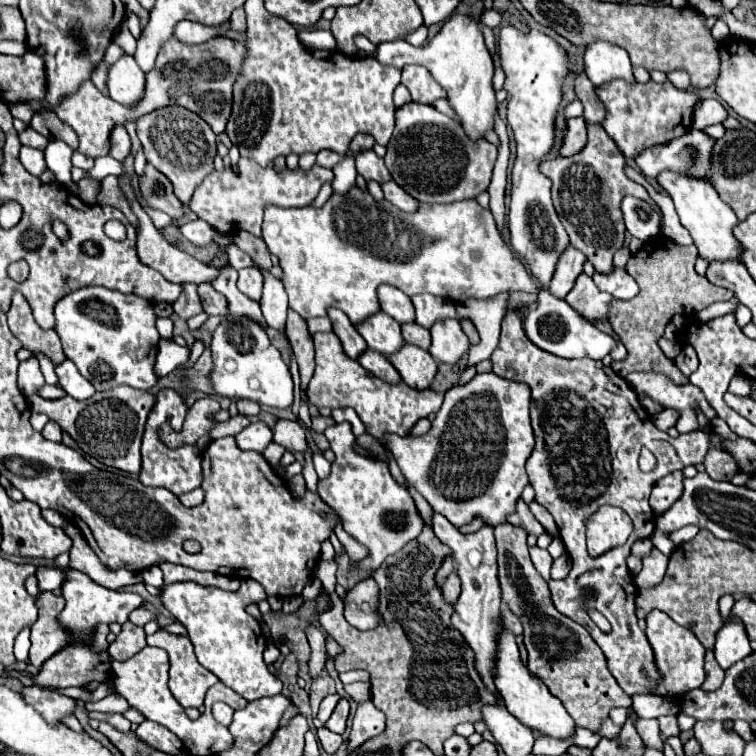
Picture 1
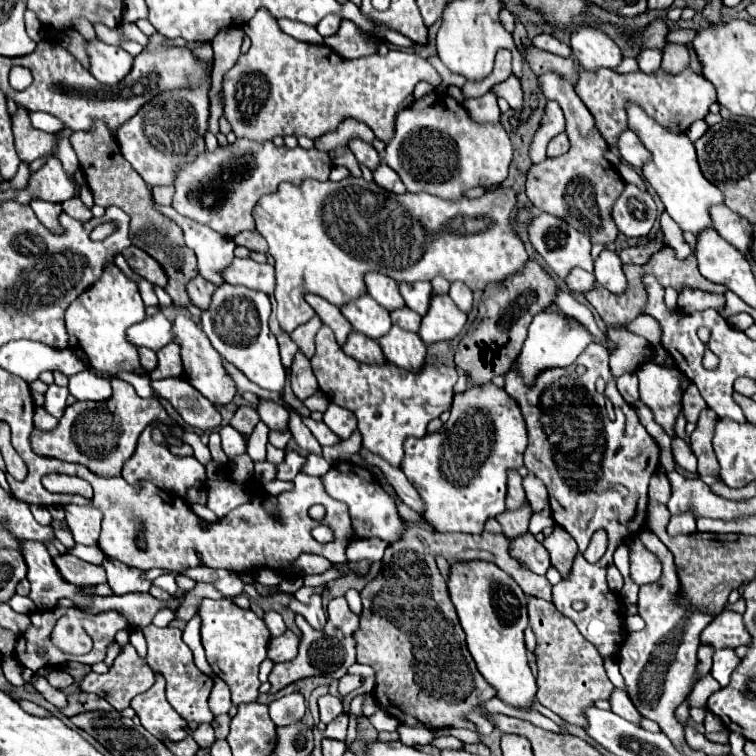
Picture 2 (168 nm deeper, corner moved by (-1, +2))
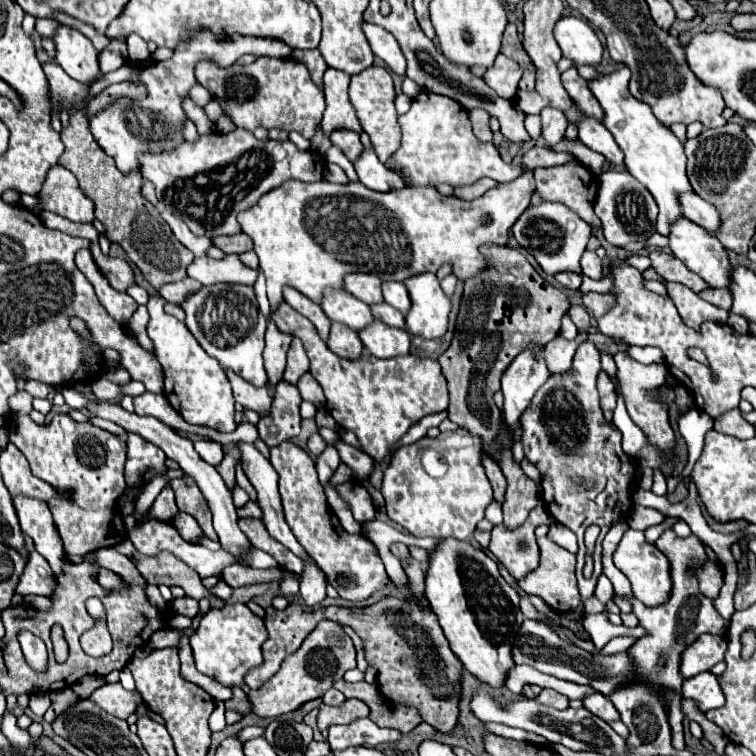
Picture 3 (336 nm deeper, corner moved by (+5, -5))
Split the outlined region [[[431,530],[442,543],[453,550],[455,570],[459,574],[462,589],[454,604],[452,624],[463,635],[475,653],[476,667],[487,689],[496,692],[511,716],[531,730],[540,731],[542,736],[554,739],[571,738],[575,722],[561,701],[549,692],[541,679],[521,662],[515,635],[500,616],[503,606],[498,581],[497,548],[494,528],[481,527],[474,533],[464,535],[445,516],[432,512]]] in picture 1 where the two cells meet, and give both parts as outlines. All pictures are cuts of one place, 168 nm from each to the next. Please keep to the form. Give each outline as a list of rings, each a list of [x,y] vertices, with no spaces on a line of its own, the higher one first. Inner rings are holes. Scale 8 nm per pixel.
[[[432,512],[431,530],[442,543],[453,550],[455,570],[459,574],[462,589],[454,604],[452,624],[463,635],[475,653],[476,667],[487,689],[496,692],[494,668],[497,633],[502,628],[500,610],[503,606],[501,588],[498,581],[497,548],[494,528],[481,527],[474,533],[464,535],[445,516]]]
[[[503,623],[501,630],[497,633],[496,642],[494,684],[497,696],[502,699],[507,712],[531,730],[540,731],[542,736],[554,739],[567,740],[567,738],[571,738],[576,727],[573,718],[567,713],[561,701],[558,701],[557,697],[549,692],[548,686],[521,662],[515,637]]]

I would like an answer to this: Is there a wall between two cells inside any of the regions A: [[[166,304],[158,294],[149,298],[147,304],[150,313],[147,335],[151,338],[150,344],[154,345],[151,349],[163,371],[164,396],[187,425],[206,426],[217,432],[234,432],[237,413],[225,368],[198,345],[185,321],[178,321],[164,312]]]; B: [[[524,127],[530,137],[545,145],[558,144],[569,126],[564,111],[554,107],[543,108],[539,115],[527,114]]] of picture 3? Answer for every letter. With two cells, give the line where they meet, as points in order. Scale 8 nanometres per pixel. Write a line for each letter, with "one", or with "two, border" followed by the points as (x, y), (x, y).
A: one
B: two, border (539, 114), (541, 119), (541, 141)

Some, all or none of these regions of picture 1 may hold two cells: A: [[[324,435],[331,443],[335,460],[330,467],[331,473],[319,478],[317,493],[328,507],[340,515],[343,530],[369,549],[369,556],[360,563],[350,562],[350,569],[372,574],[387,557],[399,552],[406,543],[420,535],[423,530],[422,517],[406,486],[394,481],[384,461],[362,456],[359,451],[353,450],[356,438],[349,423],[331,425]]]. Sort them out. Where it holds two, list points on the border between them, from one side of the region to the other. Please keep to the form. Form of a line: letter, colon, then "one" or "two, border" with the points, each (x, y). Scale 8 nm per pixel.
A: one

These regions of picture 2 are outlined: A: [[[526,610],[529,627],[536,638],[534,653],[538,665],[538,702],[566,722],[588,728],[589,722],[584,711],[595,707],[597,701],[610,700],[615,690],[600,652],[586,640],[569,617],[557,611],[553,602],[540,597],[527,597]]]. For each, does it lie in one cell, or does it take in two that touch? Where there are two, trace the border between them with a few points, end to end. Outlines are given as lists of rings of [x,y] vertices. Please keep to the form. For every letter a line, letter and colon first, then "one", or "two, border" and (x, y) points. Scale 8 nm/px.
A: one

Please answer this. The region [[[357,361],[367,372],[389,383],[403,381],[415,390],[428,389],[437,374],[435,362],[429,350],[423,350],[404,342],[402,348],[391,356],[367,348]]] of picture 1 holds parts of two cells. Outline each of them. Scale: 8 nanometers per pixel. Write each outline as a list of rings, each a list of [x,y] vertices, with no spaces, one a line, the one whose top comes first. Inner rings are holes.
[[[404,342],[398,352],[387,356],[397,369],[401,380],[415,390],[428,389],[437,374],[438,362],[435,362],[429,350],[423,350]]]
[[[367,348],[363,351],[362,356],[357,358],[357,361],[367,372],[379,377],[382,381],[389,383],[400,383],[402,381],[397,369],[389,362],[387,356],[383,356],[382,353]]]

